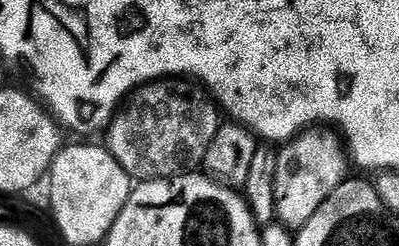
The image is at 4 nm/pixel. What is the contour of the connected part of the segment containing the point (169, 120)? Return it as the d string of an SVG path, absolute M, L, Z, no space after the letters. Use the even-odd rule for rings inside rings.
M195 81L149 82L135 91L127 105L112 119L106 130L106 145L133 179L167 178L199 171L204 153L217 138L221 125L222 112L216 99ZM175 146L176 151L164 159L164 150L172 150Z

